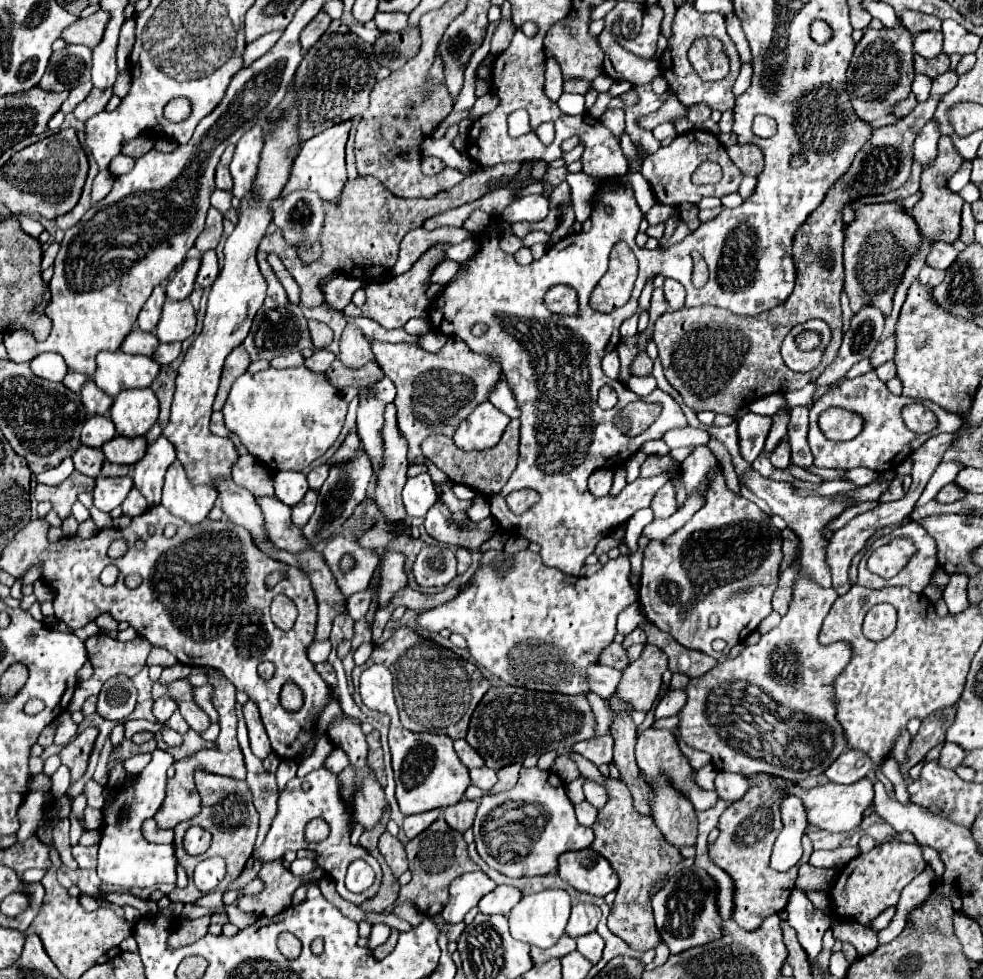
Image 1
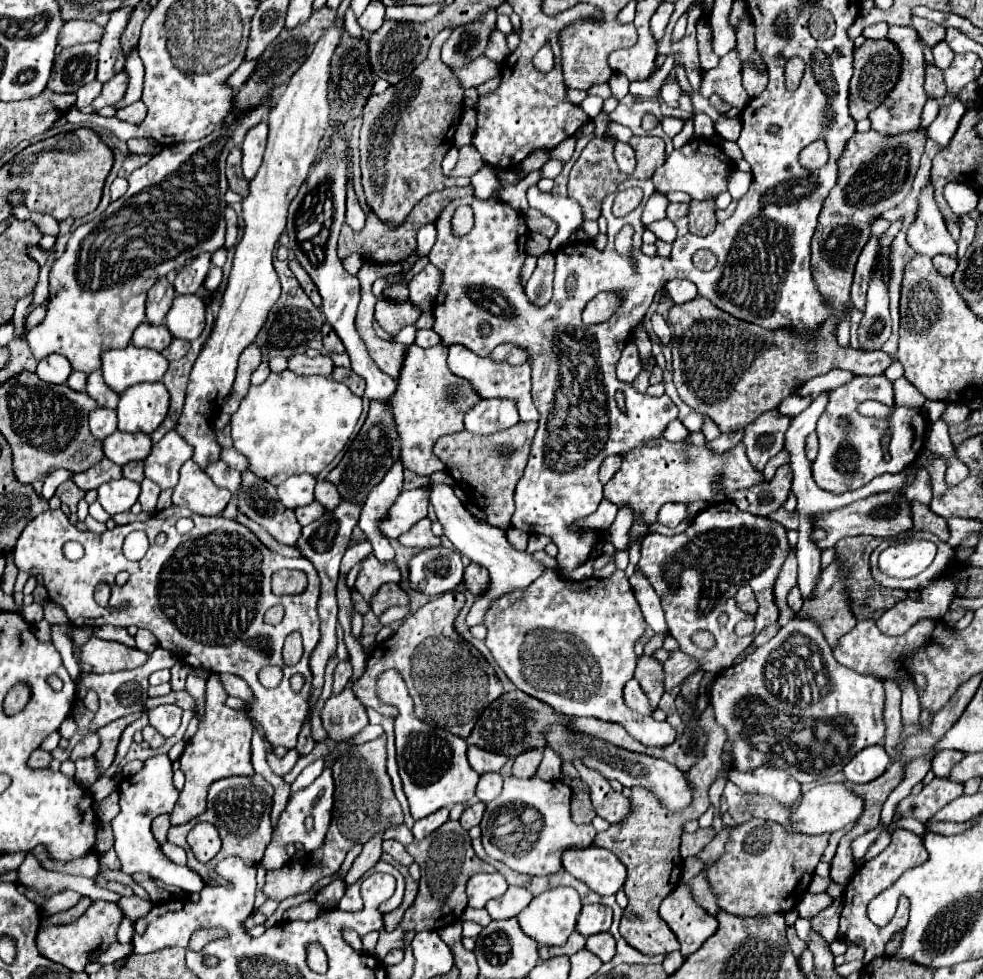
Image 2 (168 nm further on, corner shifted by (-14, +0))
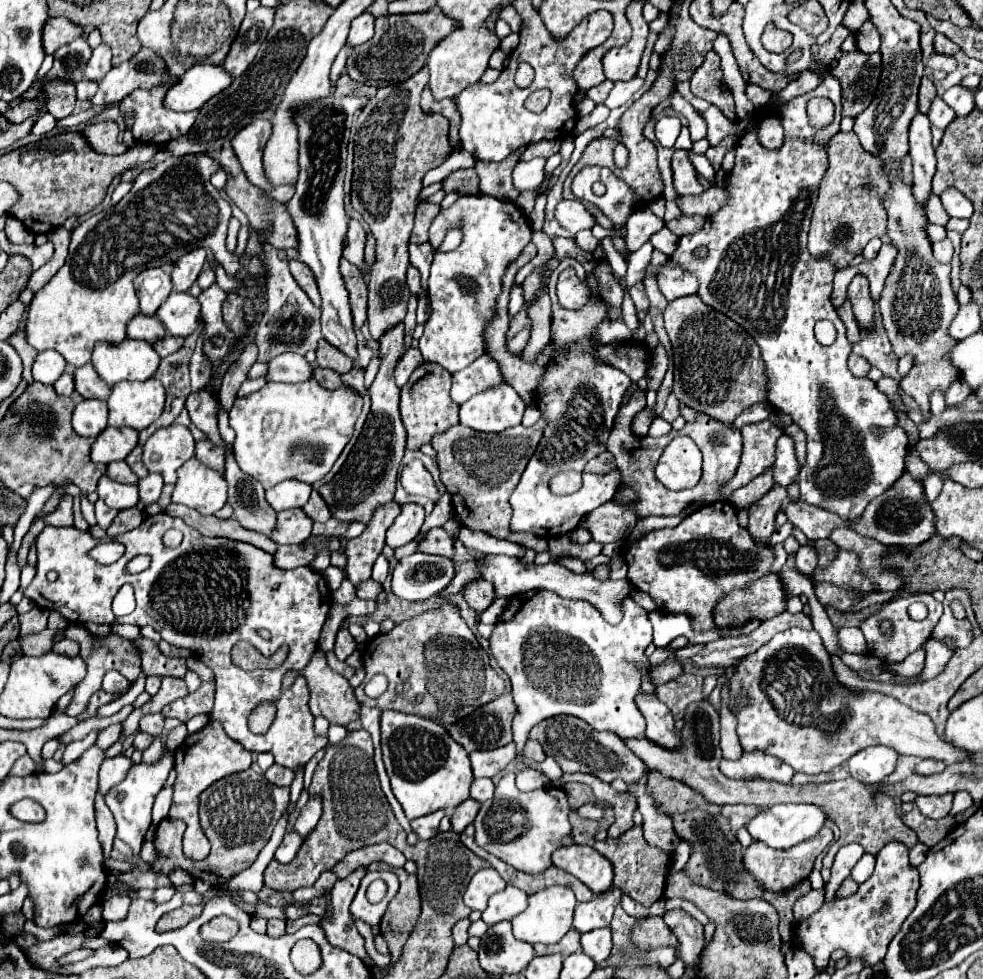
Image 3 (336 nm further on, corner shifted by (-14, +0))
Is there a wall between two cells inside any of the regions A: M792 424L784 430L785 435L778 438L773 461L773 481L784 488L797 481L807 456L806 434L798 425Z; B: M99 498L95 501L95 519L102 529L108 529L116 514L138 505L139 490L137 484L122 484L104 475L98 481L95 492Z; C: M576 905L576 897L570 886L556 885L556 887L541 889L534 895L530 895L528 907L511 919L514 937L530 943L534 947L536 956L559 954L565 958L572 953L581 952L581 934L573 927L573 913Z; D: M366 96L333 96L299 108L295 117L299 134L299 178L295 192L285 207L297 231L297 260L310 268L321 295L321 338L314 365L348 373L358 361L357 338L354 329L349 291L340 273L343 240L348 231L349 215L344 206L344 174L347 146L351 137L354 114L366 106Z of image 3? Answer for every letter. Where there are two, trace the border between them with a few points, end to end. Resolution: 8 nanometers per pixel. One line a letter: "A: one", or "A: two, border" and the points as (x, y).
A: two, border (785, 434), (793, 440), (795, 458), (800, 466)
B: two, border (98, 498), (101, 498), (111, 508), (119, 511)
C: two, border (572, 927), (557, 942), (537, 942), (532, 945)
D: two, border (321, 338), (323, 337), (333, 344), (355, 364)

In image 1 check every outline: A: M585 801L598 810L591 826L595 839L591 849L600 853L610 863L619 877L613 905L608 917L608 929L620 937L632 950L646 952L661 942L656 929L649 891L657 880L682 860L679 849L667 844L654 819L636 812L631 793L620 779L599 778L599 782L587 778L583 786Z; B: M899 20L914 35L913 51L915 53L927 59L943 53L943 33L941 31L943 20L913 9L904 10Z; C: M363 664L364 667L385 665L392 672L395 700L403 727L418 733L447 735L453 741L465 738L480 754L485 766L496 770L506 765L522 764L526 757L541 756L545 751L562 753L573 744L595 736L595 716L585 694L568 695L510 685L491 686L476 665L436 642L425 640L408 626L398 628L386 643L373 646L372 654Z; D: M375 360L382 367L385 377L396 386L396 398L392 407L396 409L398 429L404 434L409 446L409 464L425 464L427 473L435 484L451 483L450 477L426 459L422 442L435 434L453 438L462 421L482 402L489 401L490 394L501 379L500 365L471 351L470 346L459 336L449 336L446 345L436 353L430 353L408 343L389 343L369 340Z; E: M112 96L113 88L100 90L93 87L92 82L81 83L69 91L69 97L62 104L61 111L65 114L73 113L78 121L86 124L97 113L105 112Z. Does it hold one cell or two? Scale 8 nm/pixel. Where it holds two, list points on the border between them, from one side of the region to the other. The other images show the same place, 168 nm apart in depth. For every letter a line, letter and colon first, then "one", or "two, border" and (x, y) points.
A: two, border (599, 781), (606, 792), (605, 802), (600, 809)
B: two, border (940, 30), (922, 30), (913, 34)
C: two, border (491, 686), (473, 709), (465, 738)
D: one
E: two, border (93, 87), (89, 91), (89, 95), (73, 112)

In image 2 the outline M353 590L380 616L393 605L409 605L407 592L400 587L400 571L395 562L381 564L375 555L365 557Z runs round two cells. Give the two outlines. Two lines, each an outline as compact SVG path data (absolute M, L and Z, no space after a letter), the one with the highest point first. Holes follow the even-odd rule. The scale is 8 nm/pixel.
M373 554L365 558L353 590L357 591L359 596L363 597L370 604L372 597L374 597L381 585L400 582L400 571L395 562L392 562L392 564L381 564Z
M399 583L381 585L380 589L372 597L372 602L370 603L371 611L380 616L393 605L409 605L407 592L400 587Z

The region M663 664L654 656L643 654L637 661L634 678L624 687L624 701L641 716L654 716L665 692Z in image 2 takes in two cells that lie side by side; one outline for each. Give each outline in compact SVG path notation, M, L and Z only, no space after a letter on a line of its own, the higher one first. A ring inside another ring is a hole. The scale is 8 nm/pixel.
M643 654L637 661L634 678L655 710L665 692L663 664L660 664L654 656Z
M636 678L628 681L624 687L624 701L629 709L633 709L641 716L654 716L655 710L649 703L648 696L644 694Z

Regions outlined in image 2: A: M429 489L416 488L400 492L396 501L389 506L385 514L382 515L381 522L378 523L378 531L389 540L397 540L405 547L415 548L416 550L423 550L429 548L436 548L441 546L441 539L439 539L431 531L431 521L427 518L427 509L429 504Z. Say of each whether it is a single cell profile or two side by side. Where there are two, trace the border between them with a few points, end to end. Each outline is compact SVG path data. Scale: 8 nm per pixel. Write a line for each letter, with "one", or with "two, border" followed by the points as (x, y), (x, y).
A: two, border (426, 518), (418, 520), (397, 540)

